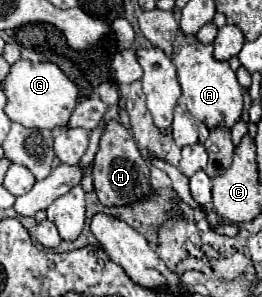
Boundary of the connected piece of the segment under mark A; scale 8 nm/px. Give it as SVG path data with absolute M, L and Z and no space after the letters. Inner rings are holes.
M178 32L174 40L174 66L178 68L178 80L182 86L182 102L186 104L188 112L202 124L206 124L208 130L212 128L232 128L244 108L242 100L242 86L236 80L234 70L228 66L228 62L218 62L212 56L214 46L202 44L196 40L196 36L184 36Z

